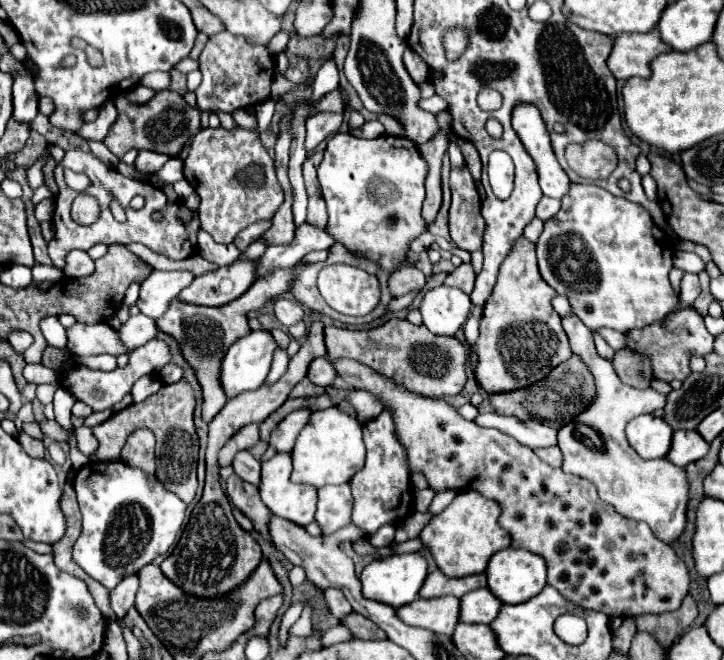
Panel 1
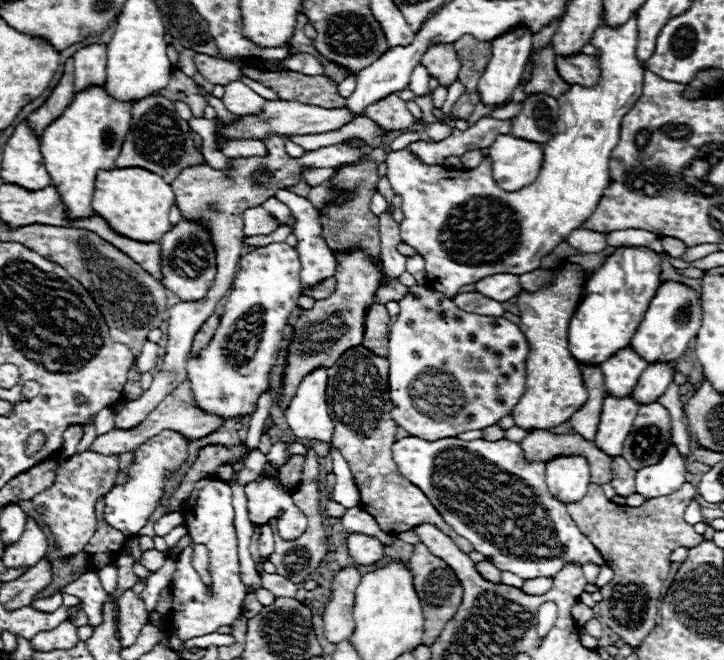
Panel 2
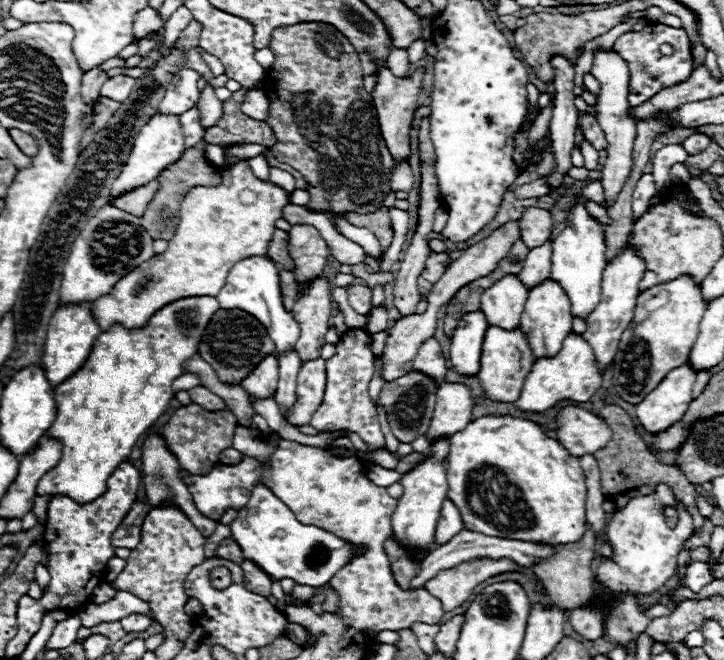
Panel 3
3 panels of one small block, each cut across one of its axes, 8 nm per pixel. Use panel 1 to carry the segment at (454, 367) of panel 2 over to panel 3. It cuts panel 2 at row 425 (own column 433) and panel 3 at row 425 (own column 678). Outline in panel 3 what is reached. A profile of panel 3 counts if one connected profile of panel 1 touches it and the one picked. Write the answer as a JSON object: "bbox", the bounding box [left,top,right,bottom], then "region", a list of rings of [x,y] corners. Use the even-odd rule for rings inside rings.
{"bbox":[558,406,610,456],"region":[[[566,406],[558,414],[558,442],[572,454],[584,456],[604,448],[610,440],[610,428],[592,412]]]}

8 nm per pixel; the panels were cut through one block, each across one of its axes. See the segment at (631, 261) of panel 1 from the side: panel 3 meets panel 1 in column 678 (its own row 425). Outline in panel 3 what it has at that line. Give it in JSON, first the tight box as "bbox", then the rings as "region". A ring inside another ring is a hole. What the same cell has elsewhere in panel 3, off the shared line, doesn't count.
{"bbox":[290,360,326,426],"region":[[[324,360],[306,362],[300,366],[298,372],[298,400],[290,412],[290,422],[296,426],[308,424],[312,420],[312,414],[322,404],[322,396],[326,390],[326,364]]]}

